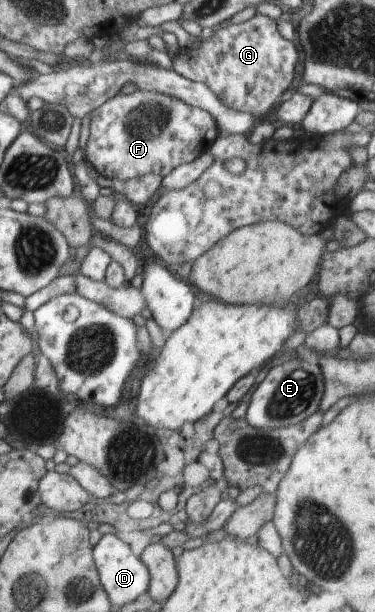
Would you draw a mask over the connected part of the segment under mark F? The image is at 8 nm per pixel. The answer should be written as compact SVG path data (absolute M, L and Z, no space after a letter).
M136 91L128 95L116 94L91 113L90 136L86 142L85 160L106 179L128 181L148 174L164 179L174 168L193 162L208 151L218 136L218 128L210 112L190 106L178 98L155 91Z

